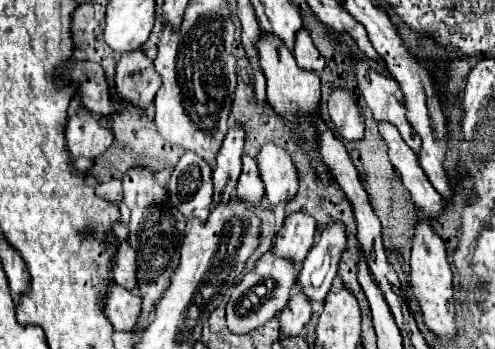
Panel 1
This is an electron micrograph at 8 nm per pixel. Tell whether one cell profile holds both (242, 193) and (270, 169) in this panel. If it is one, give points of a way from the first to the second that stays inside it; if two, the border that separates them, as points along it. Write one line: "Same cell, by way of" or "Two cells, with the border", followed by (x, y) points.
Two cells, with the border (256, 158), (259, 166), (260, 176), (264, 183), (265, 197)

